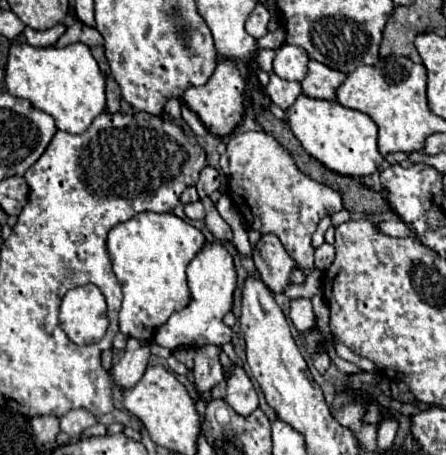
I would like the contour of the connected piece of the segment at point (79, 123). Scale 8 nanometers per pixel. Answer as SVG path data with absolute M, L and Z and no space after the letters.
M13 42L7 56L5 84L13 96L25 98L35 108L51 114L57 128L71 134L87 130L93 118L105 110L105 78L87 44L35 48L27 42Z

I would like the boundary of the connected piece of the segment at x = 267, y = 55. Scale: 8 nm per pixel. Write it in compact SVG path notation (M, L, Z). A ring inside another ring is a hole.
M261 50L259 52L259 68L265 72L273 70L273 58L275 58L275 50Z

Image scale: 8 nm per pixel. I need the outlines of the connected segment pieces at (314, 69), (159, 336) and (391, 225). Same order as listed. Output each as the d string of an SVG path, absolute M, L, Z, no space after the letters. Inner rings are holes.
M311 60L309 72L307 72L305 80L301 82L303 94L307 94L311 98L319 98L319 100L335 100L335 90L343 84L345 78L347 78L347 74Z
M205 242L199 254L189 262L187 276L189 276L189 288L191 288L191 302L183 310L171 314L167 324L155 330L153 340L159 346L165 346L169 350L175 350L179 346L189 346L189 348L201 348L207 344L223 346L231 342L233 332L231 328L223 324L223 316L233 308L233 292L237 286L233 256L227 252L223 244Z
M395 219L388 222L382 221L378 223L378 226L380 232L383 232L384 234L396 238L405 238L413 236L413 233L410 231L408 226L399 219Z

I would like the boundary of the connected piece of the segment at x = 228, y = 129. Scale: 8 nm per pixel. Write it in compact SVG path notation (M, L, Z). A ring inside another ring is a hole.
M221 58L217 62L215 74L209 78L209 82L199 88L189 88L183 94L183 102L187 104L189 110L193 110L201 118L201 122L207 126L207 130L211 134L223 138L223 136L229 136L235 130L235 126L243 121L245 114L243 94L245 94L245 82L241 78L240 71L235 68L235 64L231 60Z

